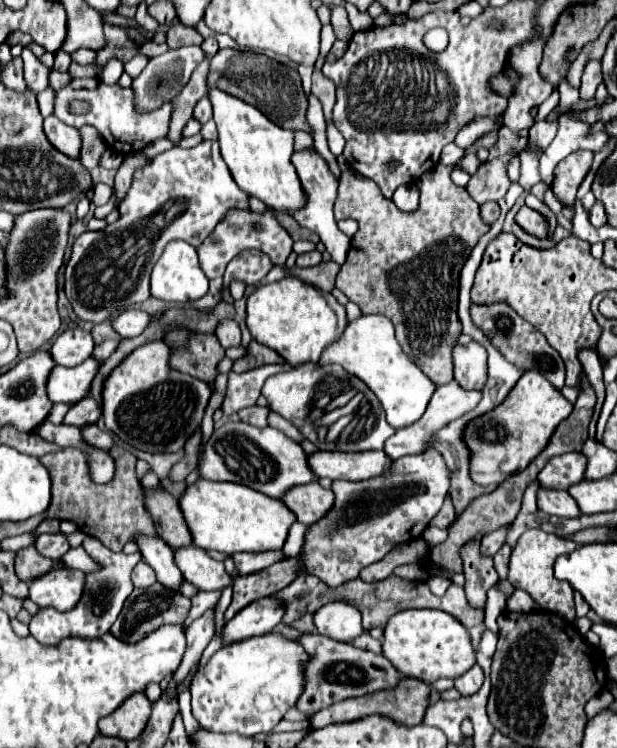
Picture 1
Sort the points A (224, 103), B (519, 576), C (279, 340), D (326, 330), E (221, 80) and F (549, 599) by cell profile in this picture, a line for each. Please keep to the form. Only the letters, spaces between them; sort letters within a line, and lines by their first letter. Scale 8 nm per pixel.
A
B F
C D
E

